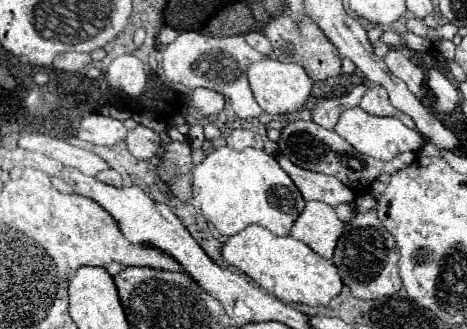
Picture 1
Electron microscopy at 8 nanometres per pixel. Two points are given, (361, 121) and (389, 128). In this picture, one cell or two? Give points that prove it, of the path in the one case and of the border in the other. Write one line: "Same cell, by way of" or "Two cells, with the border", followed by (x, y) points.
Same cell, by way of (381, 130)

